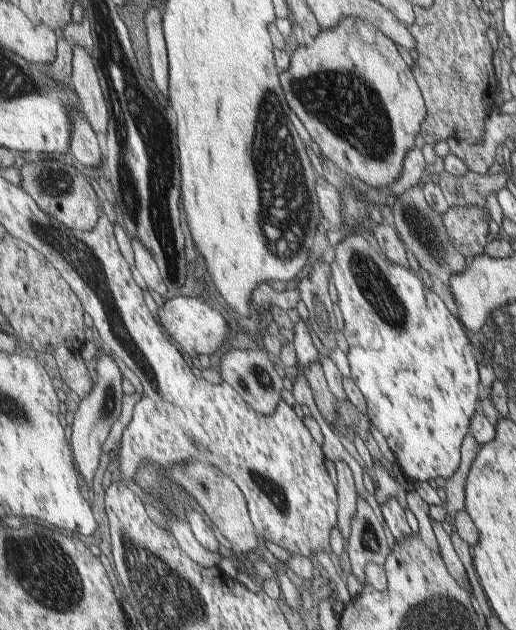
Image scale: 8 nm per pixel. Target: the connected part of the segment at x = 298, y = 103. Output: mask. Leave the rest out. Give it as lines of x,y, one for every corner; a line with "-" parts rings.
345,18
335,29
322,29
319,35
307,38
303,47
299,49
299,53
293,53
293,65
289,71
282,70
280,77
282,86
284,87
287,101
291,105
291,109
297,113
297,117
303,123
306,131
310,134
312,141
318,143
318,147
322,153
331,160
339,169
347,172
353,179
360,181
365,186
370,185
379,190
386,190
387,185
391,185
400,176
401,161
403,155
413,147
413,139
419,133
419,125
423,125
423,117
425,117
425,109
423,109
423,99
419,95
419,89
415,85
415,80
409,67
405,65
405,61
401,59
401,55
397,53
397,47
388,37
383,35
381,30
366,20
360,18

